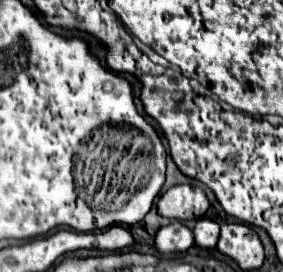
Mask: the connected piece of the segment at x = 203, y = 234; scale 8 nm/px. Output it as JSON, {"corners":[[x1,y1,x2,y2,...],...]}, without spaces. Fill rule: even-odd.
{"corners":[[198,218,196,226,194,226,194,240,196,246,200,248,214,248,218,242,218,232,220,232,220,224,212,218]]}

